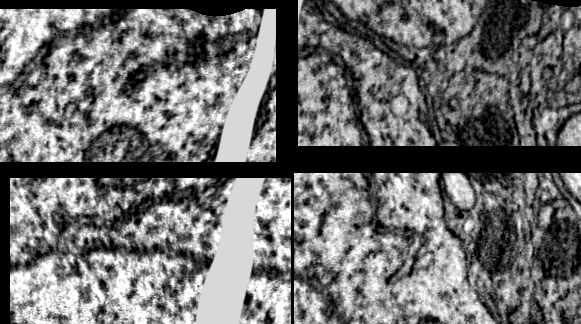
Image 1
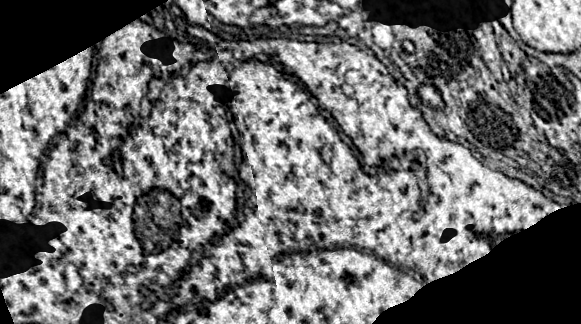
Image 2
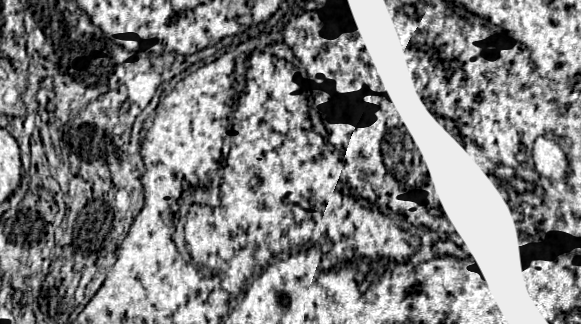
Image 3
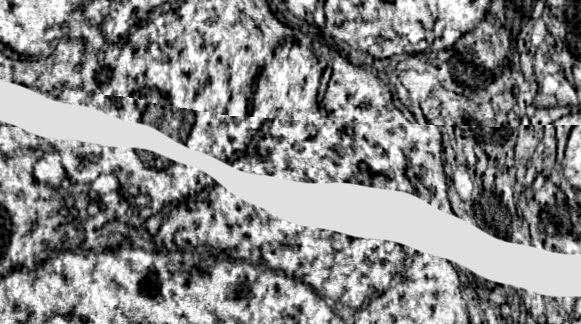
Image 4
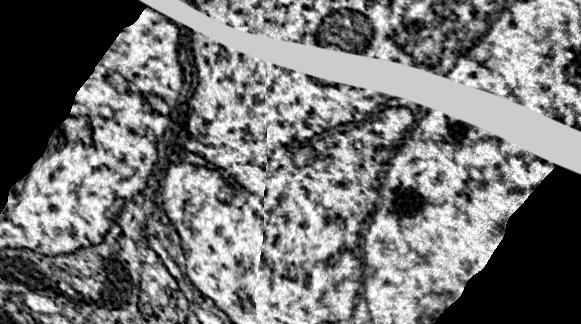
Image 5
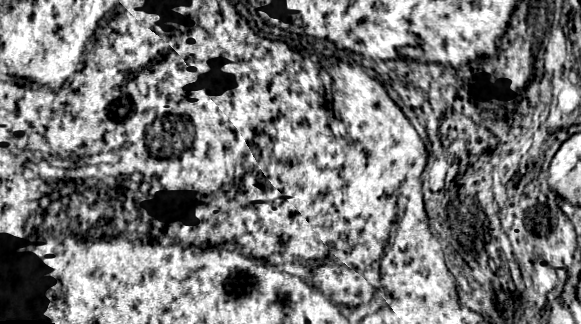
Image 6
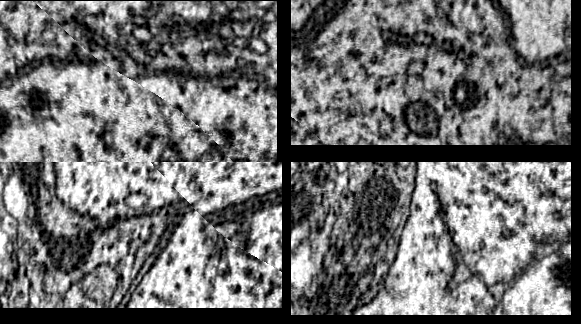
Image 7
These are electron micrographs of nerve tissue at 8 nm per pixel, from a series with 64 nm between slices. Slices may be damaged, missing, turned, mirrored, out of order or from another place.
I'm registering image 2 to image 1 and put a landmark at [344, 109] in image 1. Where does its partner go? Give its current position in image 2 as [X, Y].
[298, 103]

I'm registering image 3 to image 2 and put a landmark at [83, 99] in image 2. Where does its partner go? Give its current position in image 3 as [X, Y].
[451, 6]

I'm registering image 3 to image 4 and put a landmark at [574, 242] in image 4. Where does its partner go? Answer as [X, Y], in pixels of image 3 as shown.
[10, 249]

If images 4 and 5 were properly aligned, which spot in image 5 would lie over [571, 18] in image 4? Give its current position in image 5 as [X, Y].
[5, 318]

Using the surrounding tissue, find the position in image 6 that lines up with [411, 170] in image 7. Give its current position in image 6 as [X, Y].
[428, 185]

